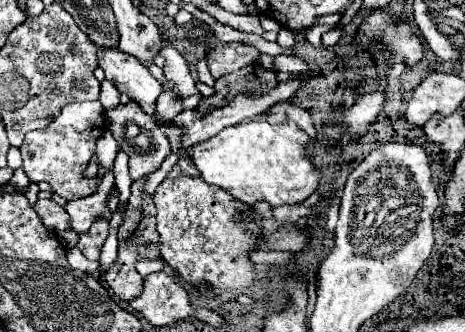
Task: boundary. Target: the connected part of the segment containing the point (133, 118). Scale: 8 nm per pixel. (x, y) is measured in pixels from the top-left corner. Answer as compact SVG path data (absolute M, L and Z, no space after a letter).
M137 103L119 105L117 109L107 111L107 121L121 151L129 155L129 175L133 181L157 171L165 161L165 157L171 153L169 141L165 139L165 133L161 131L161 127L157 127L157 123L153 123L153 119L145 115Z

